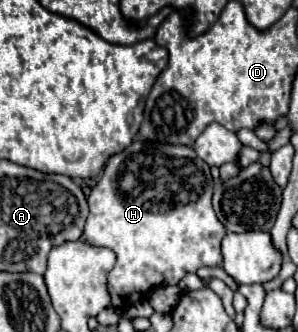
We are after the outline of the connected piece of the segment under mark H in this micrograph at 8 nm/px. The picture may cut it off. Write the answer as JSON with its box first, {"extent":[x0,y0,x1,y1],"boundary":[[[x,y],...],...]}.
{"extent":[84,141,226,309],"boundary":[[[134,141],[122,153],[108,159],[100,183],[90,191],[88,205],[90,215],[86,219],[84,241],[92,247],[106,247],[116,253],[116,265],[108,273],[108,293],[114,309],[128,309],[142,301],[152,287],[178,285],[186,273],[196,273],[204,265],[220,265],[220,241],[226,233],[212,209],[212,175],[210,167],[200,161],[192,147],[184,145],[162,145]]]}

